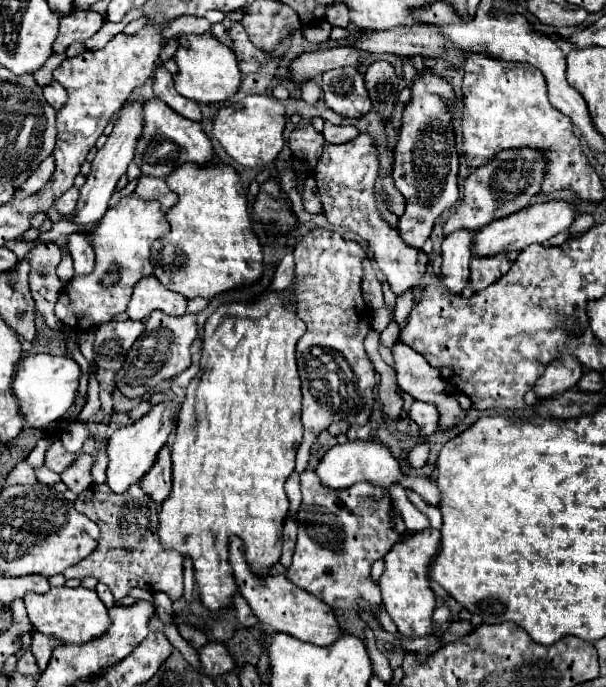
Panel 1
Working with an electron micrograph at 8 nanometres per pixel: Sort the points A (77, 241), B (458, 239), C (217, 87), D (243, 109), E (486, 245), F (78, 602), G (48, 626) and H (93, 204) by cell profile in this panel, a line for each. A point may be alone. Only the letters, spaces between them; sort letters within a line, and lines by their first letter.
A
B
C
D
E
F G
H

